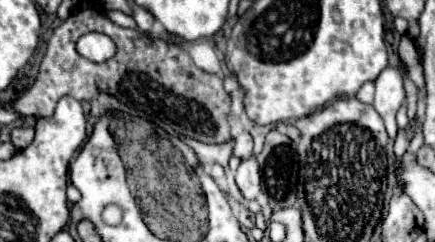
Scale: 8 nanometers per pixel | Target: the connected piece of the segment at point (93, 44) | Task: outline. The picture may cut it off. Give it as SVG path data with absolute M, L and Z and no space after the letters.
M90 33L90 39L78 39L76 51L90 61L102 63L102 61L108 61L116 53L116 45L112 43L110 37L102 33Z

